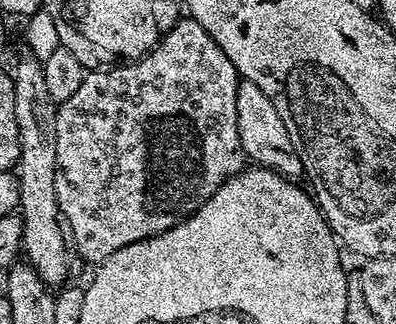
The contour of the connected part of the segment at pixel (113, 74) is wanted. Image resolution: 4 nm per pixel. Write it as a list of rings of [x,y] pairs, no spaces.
[[[190,19],[176,21],[175,26],[160,37],[159,44],[150,53],[144,53],[142,57],[130,63],[115,63],[110,67],[100,67],[84,76],[81,87],[77,87],[76,93],[61,102],[55,115],[55,154],[57,155],[55,190],[59,212],[65,222],[65,229],[74,252],[76,249],[85,260],[98,263],[113,255],[113,251],[119,251],[129,243],[144,241],[146,237],[156,237],[158,233],[172,229],[176,221],[201,208],[214,195],[217,187],[221,187],[223,181],[239,172],[241,150],[237,135],[235,91],[240,79],[233,63],[227,58],[225,51],[217,47],[209,31],[205,31],[201,23]]]

